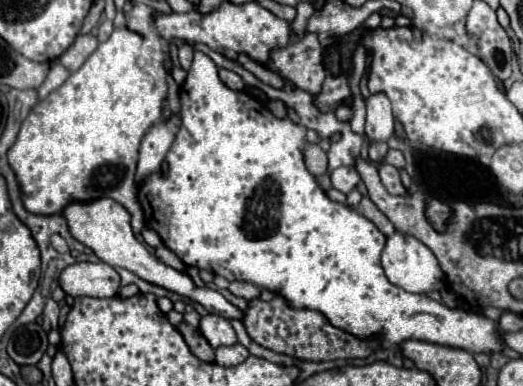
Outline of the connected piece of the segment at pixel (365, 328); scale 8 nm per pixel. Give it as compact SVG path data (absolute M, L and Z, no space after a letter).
M194 51L194 61L192 67L188 71L188 77L180 89L180 99L182 99L182 125L180 131L170 147L170 171L166 175L158 173L158 175L150 175L150 179L146 179L146 183L140 185L138 189L138 201L144 209L144 221L146 227L154 229L162 243L172 249L182 263L198 267L198 269L210 269L214 275L222 275L228 281L236 279L236 281L248 281L260 289L268 289L276 295L282 295L286 299L286 303L292 309L314 309L318 313L322 313L330 325L358 337L358 339L370 339L370 337L378 337L382 349L394 347L406 339L418 339L418 341L428 341L428 343L438 343L438 345L446 345L446 347L456 347L456 349L464 349L470 353L496 353L504 349L504 343L500 341L500 329L498 323L472 313L472 311L464 311L464 309L450 309L440 301L430 299L428 295L414 295L414 293L406 293L404 289L392 285L386 275L384 269L380 265L380 253L386 245L386 237L380 233L380 229L368 221L364 215L360 215L356 209L330 201L328 195L318 187L314 175L310 175L310 171L304 165L304 155L300 151L300 143L306 135L306 129L292 123L290 119L278 119L270 113L270 109L266 109L264 105L260 105L258 101L254 101L252 97L248 97L242 91L232 91L228 89L220 77L218 77L218 67L214 65L214 61L210 57L206 57L200 51Z

